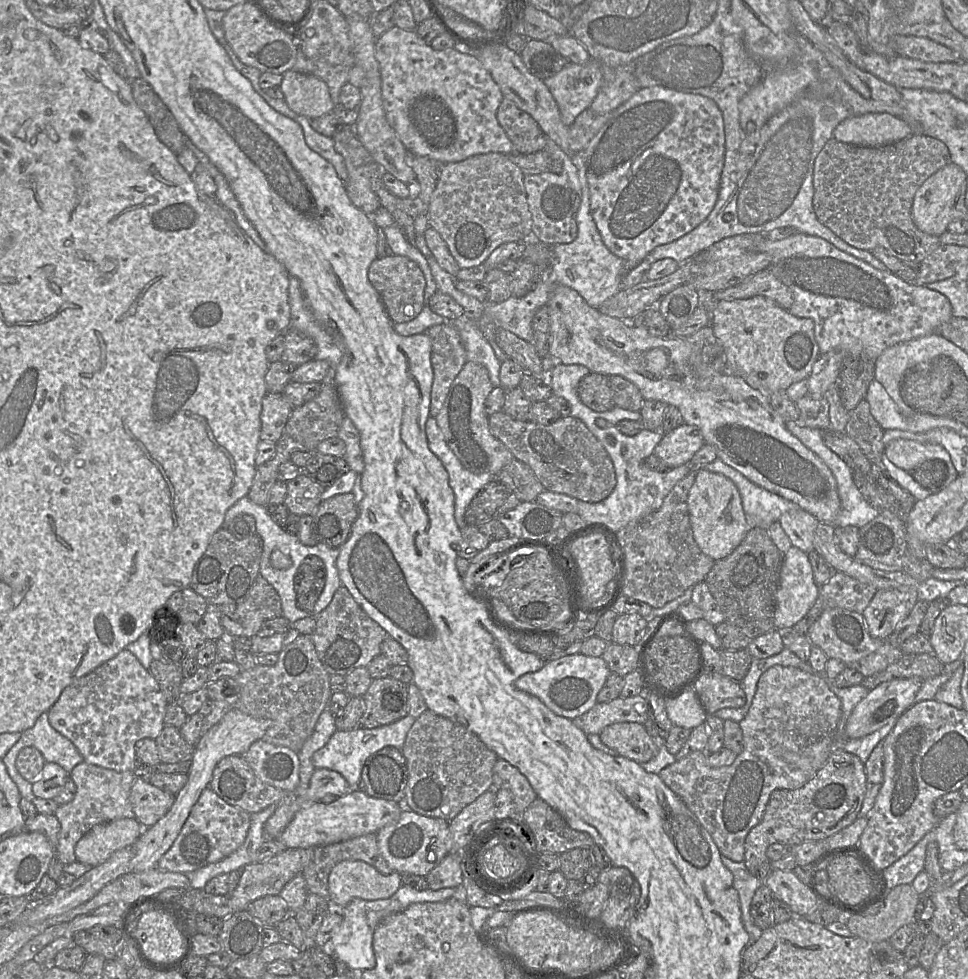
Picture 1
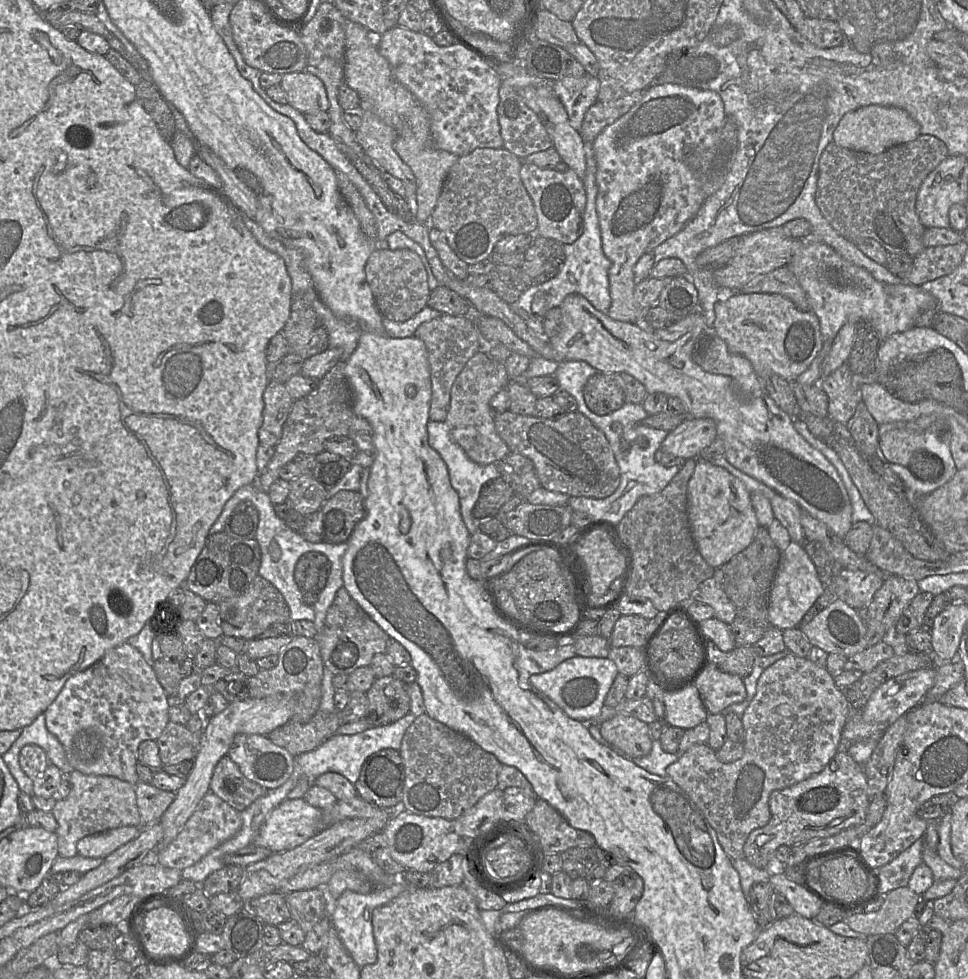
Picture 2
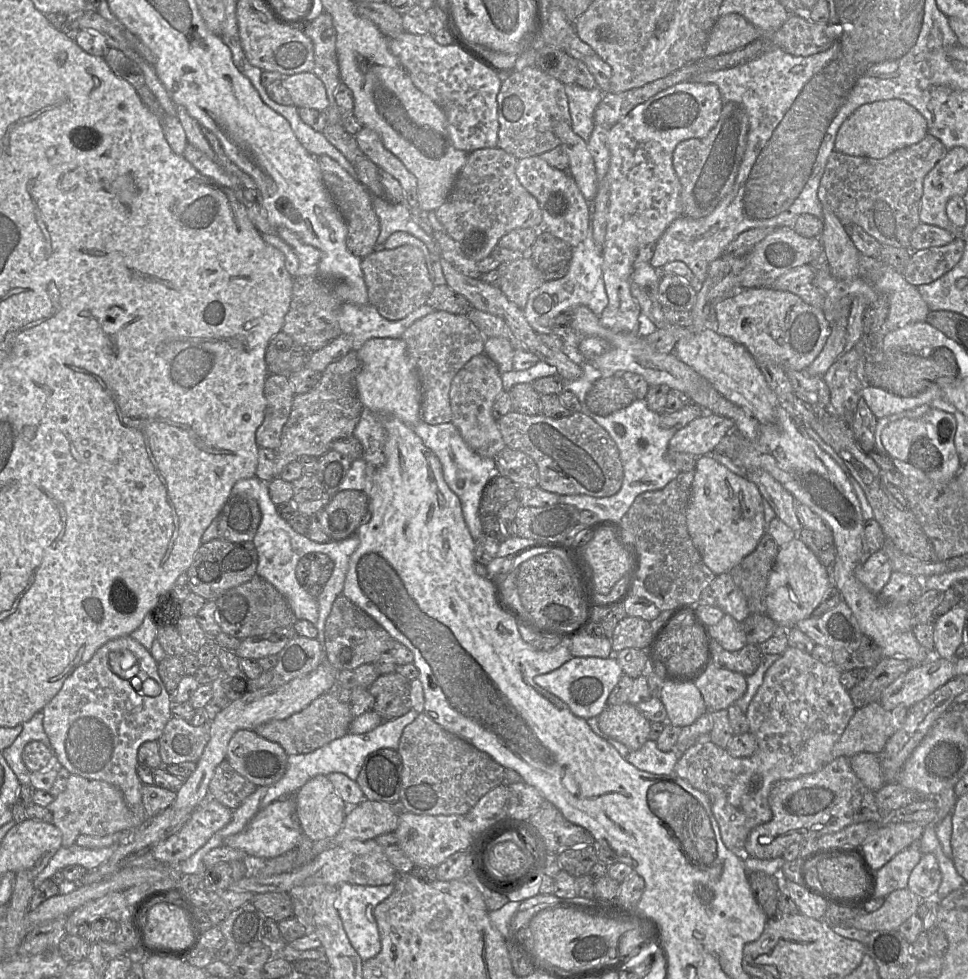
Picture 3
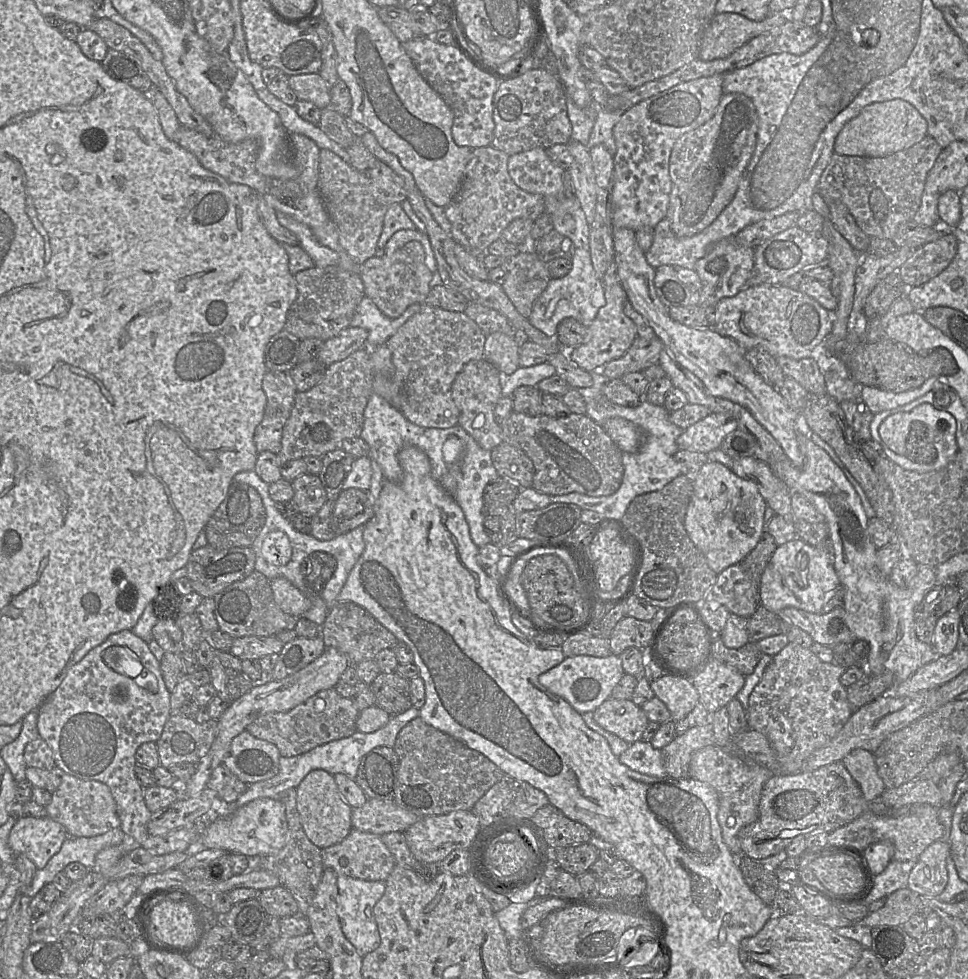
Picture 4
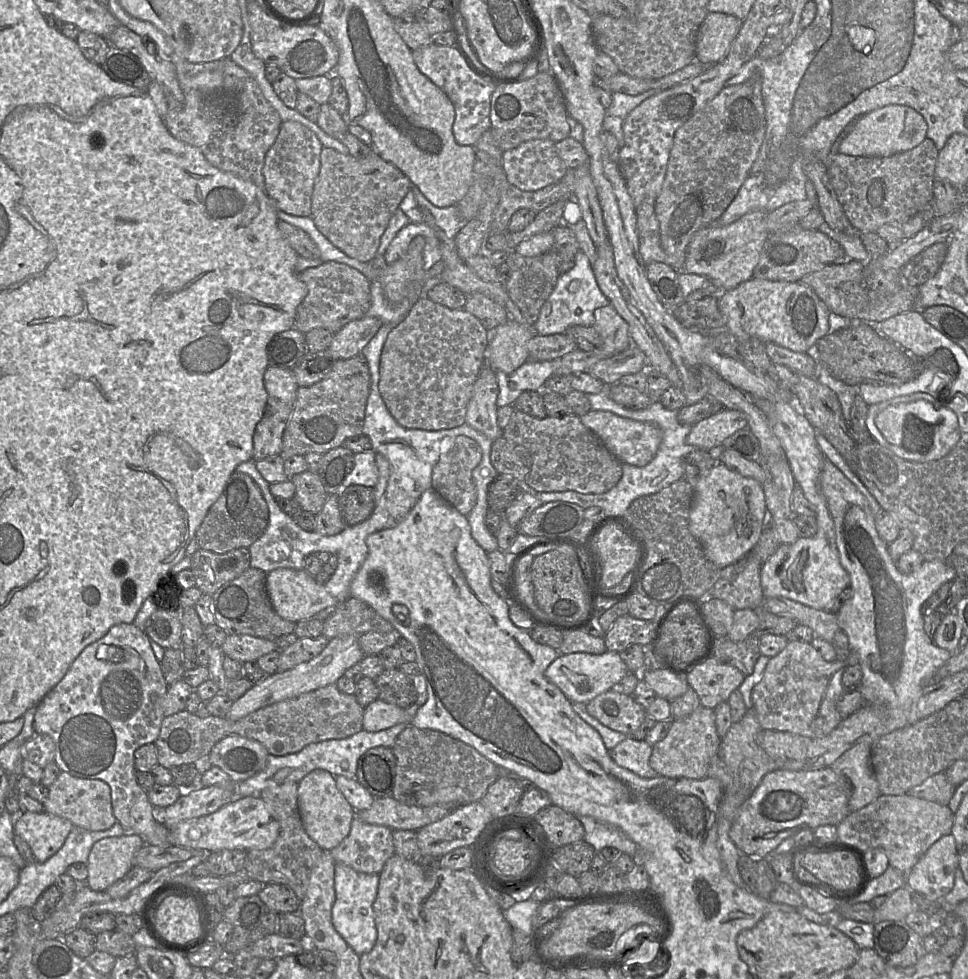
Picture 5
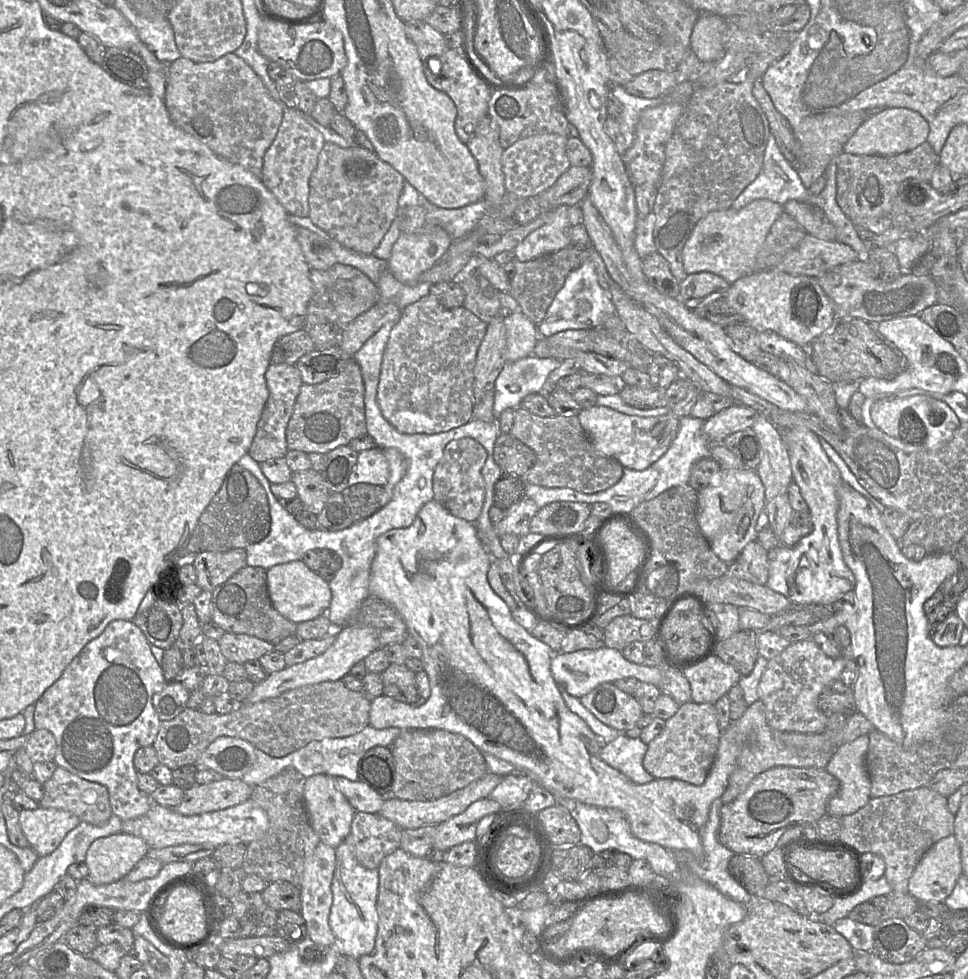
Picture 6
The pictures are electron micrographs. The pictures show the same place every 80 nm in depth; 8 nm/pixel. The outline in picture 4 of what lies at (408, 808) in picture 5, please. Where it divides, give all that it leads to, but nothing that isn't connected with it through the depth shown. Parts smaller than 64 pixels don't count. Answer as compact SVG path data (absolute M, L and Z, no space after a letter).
M368 798L366 803L353 808L352 828L383 835L389 832L405 832L421 817L397 805L394 800Z

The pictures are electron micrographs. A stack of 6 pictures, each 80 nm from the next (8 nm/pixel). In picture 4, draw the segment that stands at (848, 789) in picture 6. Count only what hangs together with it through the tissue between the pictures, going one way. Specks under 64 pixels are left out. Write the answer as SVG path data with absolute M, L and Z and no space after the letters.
M854 749L842 759L842 763L859 784L867 801L873 801L880 797L885 790L885 785L878 775L872 752L865 749Z

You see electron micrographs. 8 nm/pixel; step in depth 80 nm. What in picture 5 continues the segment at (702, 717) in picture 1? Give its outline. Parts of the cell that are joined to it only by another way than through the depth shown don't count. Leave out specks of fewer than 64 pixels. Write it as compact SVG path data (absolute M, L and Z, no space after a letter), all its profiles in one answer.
M662 667L651 671L644 669L640 677L640 680L644 680L658 697L670 702L682 696L689 688L685 677L677 676Z

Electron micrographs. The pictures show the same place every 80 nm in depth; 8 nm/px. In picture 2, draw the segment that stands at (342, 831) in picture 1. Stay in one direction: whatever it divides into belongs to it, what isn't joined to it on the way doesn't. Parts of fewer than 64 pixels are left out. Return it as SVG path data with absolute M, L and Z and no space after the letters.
M358 795L346 801L338 800L331 809L324 811L310 805L304 798L285 799L268 814L252 844L268 848L272 853L291 850L332 824L350 818L371 818L377 815L379 809L383 808Z

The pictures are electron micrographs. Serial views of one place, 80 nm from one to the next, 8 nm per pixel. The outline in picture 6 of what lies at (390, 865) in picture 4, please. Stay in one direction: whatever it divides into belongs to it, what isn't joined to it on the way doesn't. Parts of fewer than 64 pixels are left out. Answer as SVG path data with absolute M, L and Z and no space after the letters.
M356 812L351 831L344 841L360 865L367 869L378 869L382 859L400 847L402 832L402 828L379 814Z

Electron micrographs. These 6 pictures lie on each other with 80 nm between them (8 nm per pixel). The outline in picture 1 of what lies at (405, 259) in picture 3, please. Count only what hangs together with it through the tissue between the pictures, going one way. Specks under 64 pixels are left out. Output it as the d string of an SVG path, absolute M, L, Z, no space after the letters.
M388 254L385 257L377 257L369 266L368 279L379 293L389 318L394 323L413 320L425 306L424 274L419 266L406 256Z

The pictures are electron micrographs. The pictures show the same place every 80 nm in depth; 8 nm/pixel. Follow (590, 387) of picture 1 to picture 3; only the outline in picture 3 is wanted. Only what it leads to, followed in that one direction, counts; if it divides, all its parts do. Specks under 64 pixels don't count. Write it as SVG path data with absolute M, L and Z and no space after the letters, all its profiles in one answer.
M604 375L588 391L586 405L593 413L605 417L626 408L635 399L622 375Z

